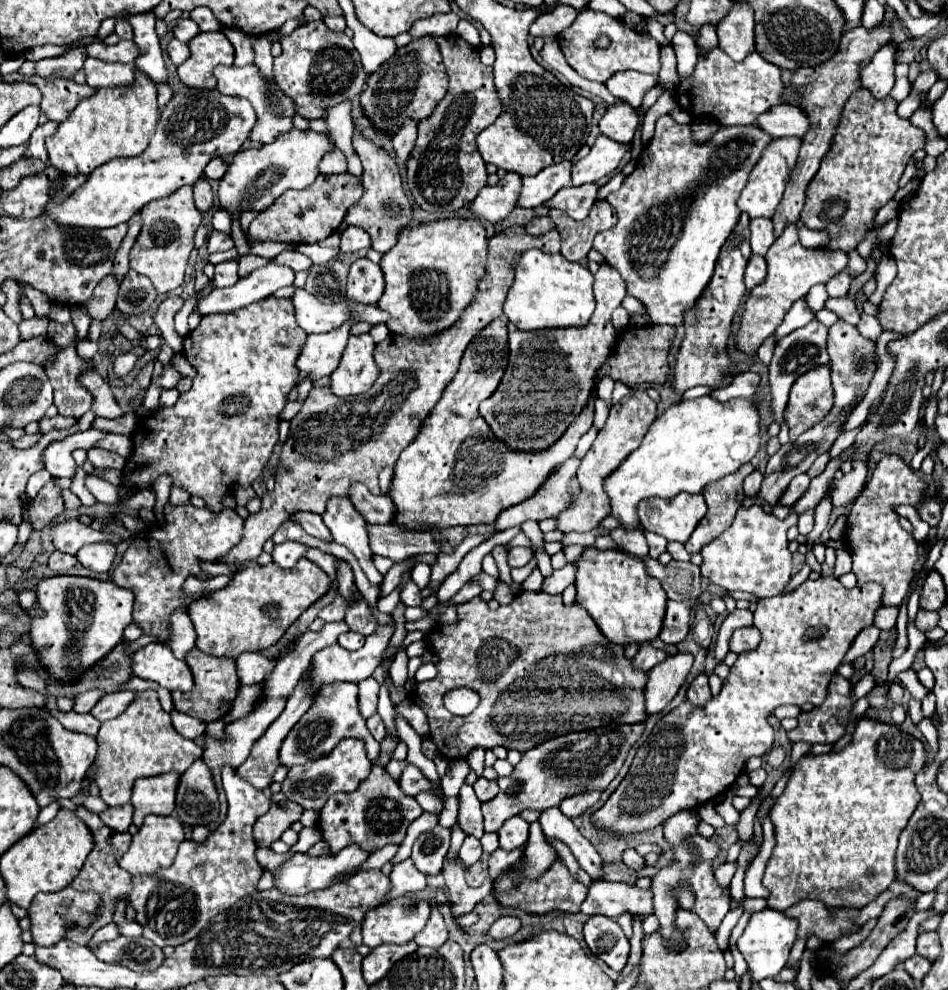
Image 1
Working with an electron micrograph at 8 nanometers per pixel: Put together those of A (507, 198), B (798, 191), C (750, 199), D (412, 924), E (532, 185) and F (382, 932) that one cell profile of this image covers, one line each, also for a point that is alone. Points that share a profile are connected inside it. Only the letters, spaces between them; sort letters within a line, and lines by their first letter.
A
B
C
D F
E

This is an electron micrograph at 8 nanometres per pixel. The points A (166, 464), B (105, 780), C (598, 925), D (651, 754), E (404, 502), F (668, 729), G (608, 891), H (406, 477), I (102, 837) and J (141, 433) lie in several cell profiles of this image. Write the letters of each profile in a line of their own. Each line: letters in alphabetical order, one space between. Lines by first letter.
A J
B
C
D F
E H
G
I

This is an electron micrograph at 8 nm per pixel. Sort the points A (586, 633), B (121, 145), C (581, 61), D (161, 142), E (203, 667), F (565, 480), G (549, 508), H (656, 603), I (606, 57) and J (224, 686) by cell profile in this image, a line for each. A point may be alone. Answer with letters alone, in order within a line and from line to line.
A
B
C I
D
E J
F G
H

